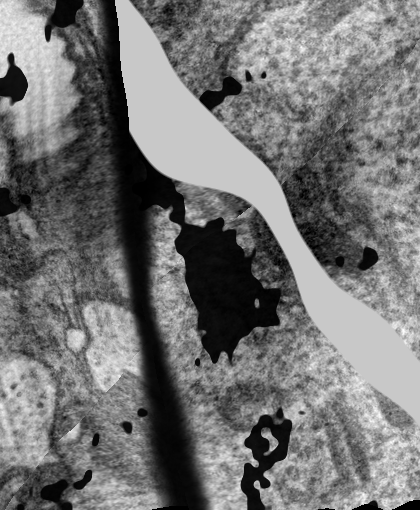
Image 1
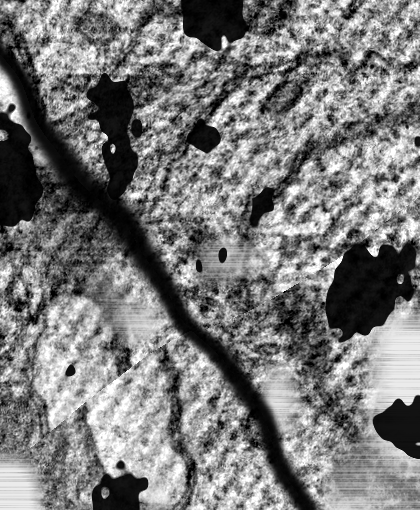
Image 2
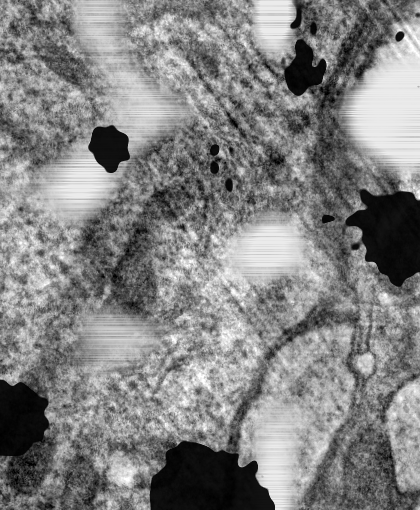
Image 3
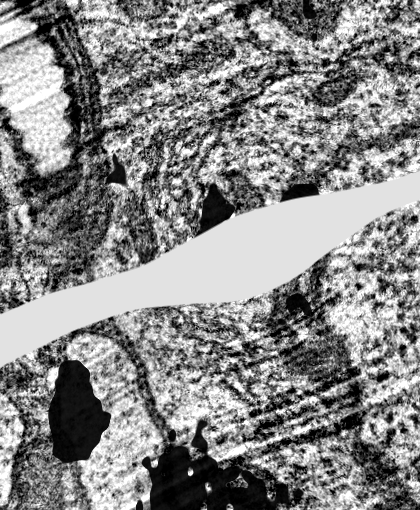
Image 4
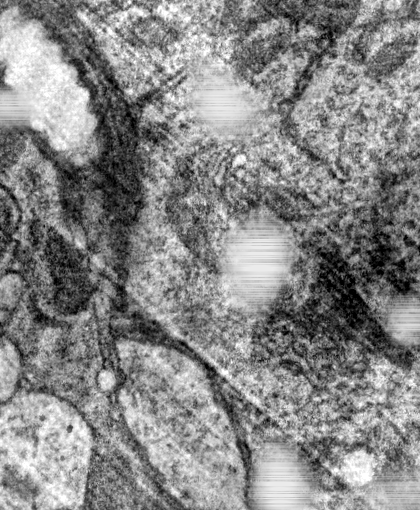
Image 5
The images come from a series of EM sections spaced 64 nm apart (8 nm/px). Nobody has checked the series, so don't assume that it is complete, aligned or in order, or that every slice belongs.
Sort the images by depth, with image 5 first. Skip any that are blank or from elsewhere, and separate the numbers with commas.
5, 3, 1, 4, 2

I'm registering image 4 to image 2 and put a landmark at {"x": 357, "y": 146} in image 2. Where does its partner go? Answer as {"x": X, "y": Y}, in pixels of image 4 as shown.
{"x": 401, "y": 145}

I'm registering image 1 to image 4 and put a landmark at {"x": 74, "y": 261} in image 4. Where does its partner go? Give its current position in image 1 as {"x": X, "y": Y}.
{"x": 98, "y": 266}

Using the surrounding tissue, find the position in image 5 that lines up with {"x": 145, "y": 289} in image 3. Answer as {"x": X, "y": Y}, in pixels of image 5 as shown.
{"x": 321, "y": 291}

